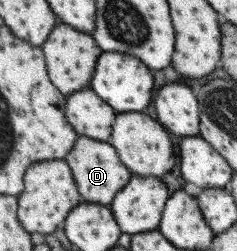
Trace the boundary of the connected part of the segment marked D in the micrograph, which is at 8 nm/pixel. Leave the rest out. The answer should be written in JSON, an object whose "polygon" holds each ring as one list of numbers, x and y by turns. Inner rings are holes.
{"polygon":[[79,137,77,143,73,145,71,153,65,157,65,161,69,163,79,195,85,201,91,203,101,203,101,205,109,205,115,197,115,193,127,185,131,171,119,161,115,149,109,143,101,143,101,141,93,141,89,137]]}

